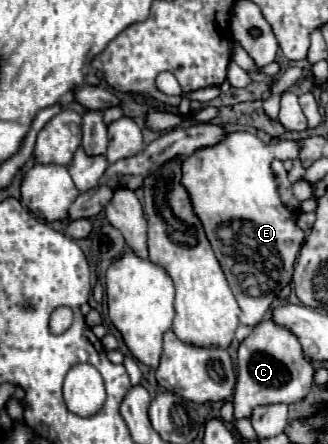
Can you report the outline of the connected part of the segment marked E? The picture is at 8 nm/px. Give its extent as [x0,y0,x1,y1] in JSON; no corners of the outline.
[184,132,304,326]

